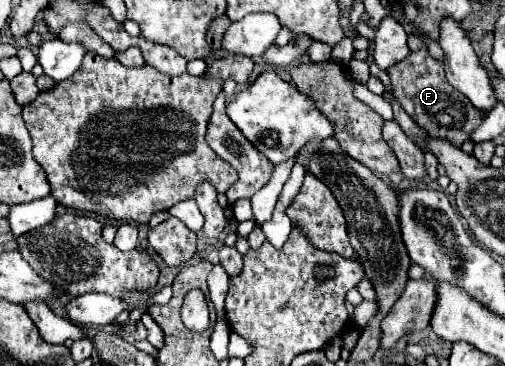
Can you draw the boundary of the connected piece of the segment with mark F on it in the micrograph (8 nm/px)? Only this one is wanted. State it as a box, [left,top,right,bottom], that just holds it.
[388,50,482,146]

